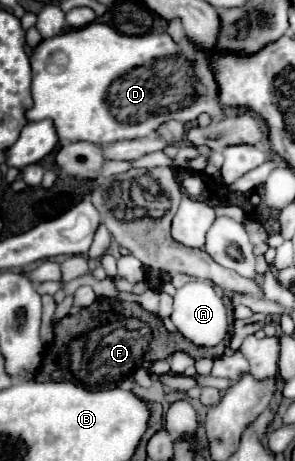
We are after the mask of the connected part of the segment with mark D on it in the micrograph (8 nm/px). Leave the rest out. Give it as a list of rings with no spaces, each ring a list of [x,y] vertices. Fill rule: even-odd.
[[[90,23],[38,43],[30,63],[34,105],[26,109],[26,119],[52,119],[60,143],[82,139],[108,145],[156,133],[154,127],[172,115],[182,123],[194,123],[204,111],[212,119],[222,115],[208,55],[194,49],[188,39],[176,45],[168,33],[128,37],[104,23]],[[150,57],[160,59],[150,61]]]

